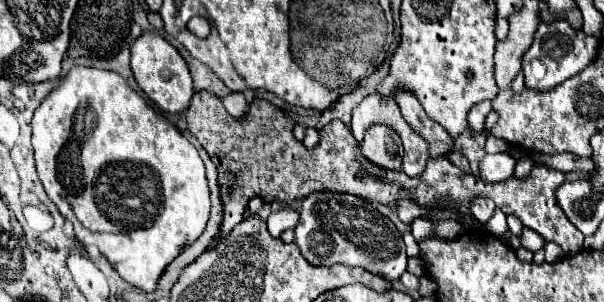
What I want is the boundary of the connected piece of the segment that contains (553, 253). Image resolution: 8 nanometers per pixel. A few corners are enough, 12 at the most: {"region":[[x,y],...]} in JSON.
{"region":[[546,241],[545,260],[556,263],[565,256],[562,249]]}

